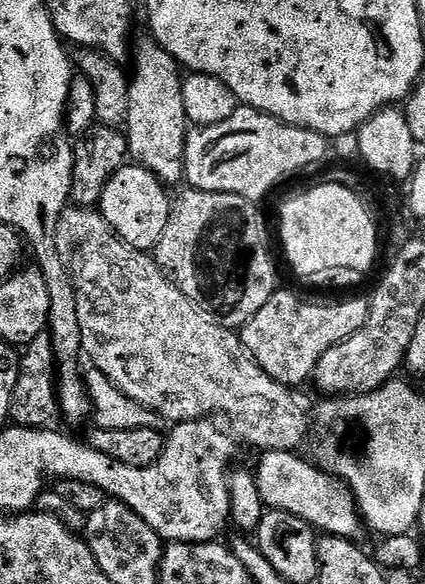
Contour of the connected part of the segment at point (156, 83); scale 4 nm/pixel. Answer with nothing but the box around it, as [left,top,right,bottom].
[124,38,188,185]

